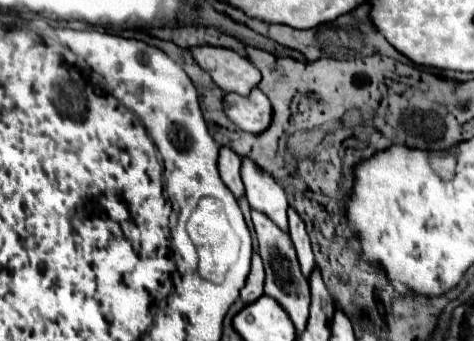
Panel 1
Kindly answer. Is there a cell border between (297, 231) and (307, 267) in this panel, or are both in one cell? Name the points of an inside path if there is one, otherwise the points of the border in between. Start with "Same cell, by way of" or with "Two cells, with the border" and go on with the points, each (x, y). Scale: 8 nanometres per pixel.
Same cell, by way of (304, 249)

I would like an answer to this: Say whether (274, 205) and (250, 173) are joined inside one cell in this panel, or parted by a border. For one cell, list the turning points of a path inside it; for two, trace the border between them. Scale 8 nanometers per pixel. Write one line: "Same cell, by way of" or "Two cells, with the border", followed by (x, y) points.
Same cell, by way of (264, 189)

